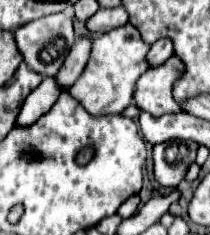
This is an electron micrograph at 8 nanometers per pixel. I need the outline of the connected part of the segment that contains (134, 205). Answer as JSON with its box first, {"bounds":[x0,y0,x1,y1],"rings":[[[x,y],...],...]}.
{"bounds":[118,194,140,218],"rings":[[[134,194],[134,196],[130,196],[130,198],[118,208],[118,214],[120,214],[122,218],[130,218],[130,216],[138,210],[138,204],[140,204],[140,198],[138,198],[138,194]]]}

